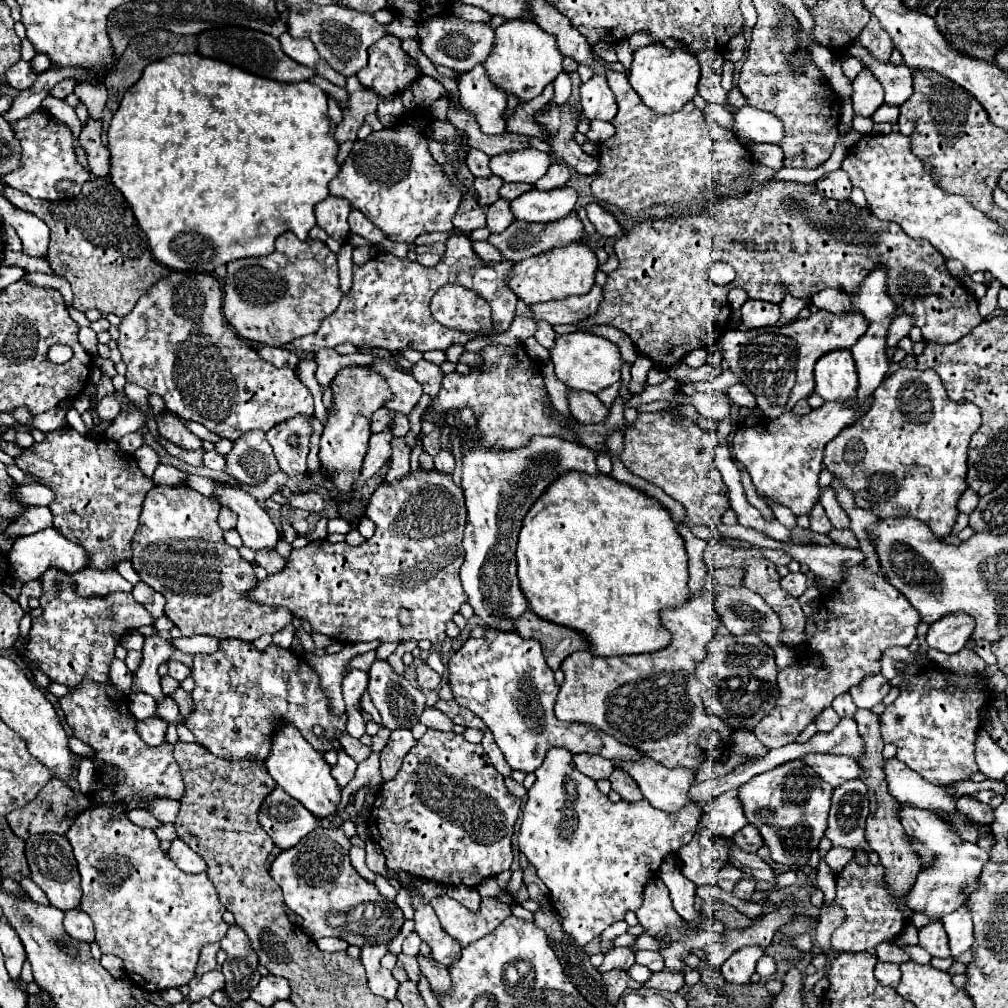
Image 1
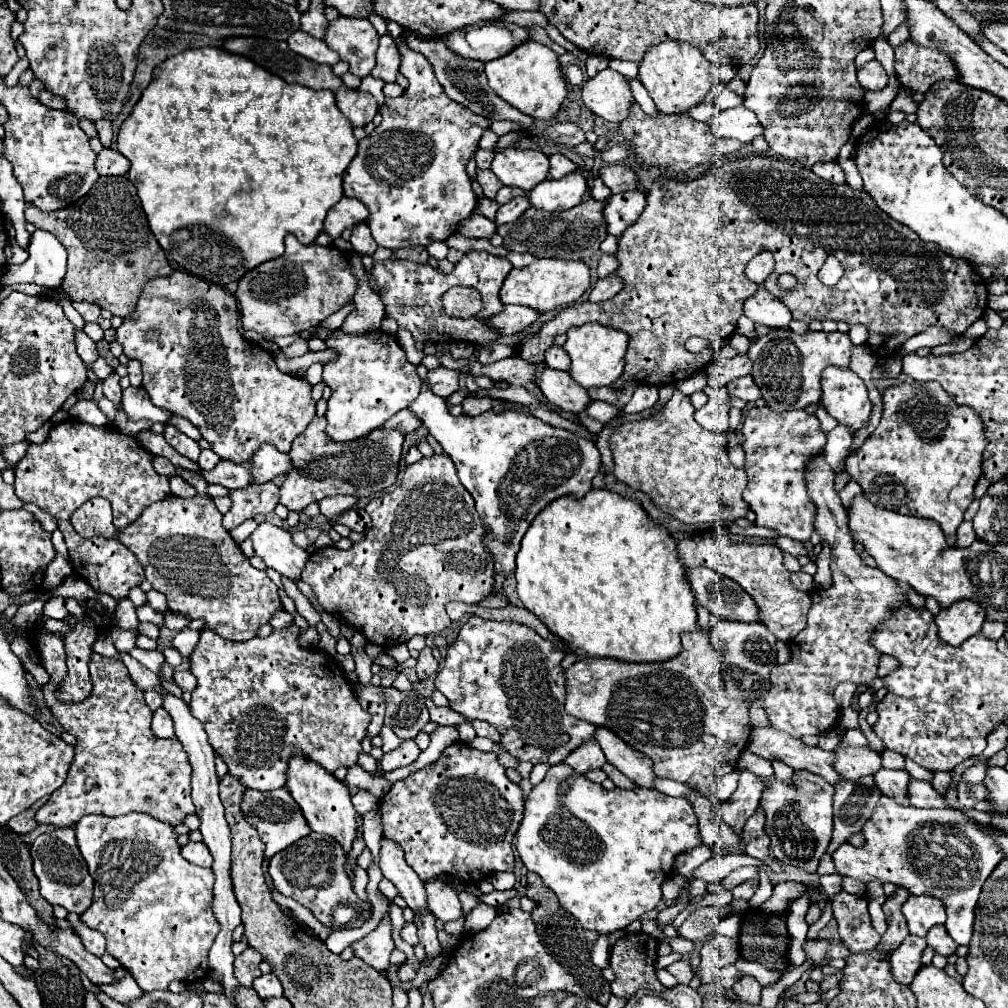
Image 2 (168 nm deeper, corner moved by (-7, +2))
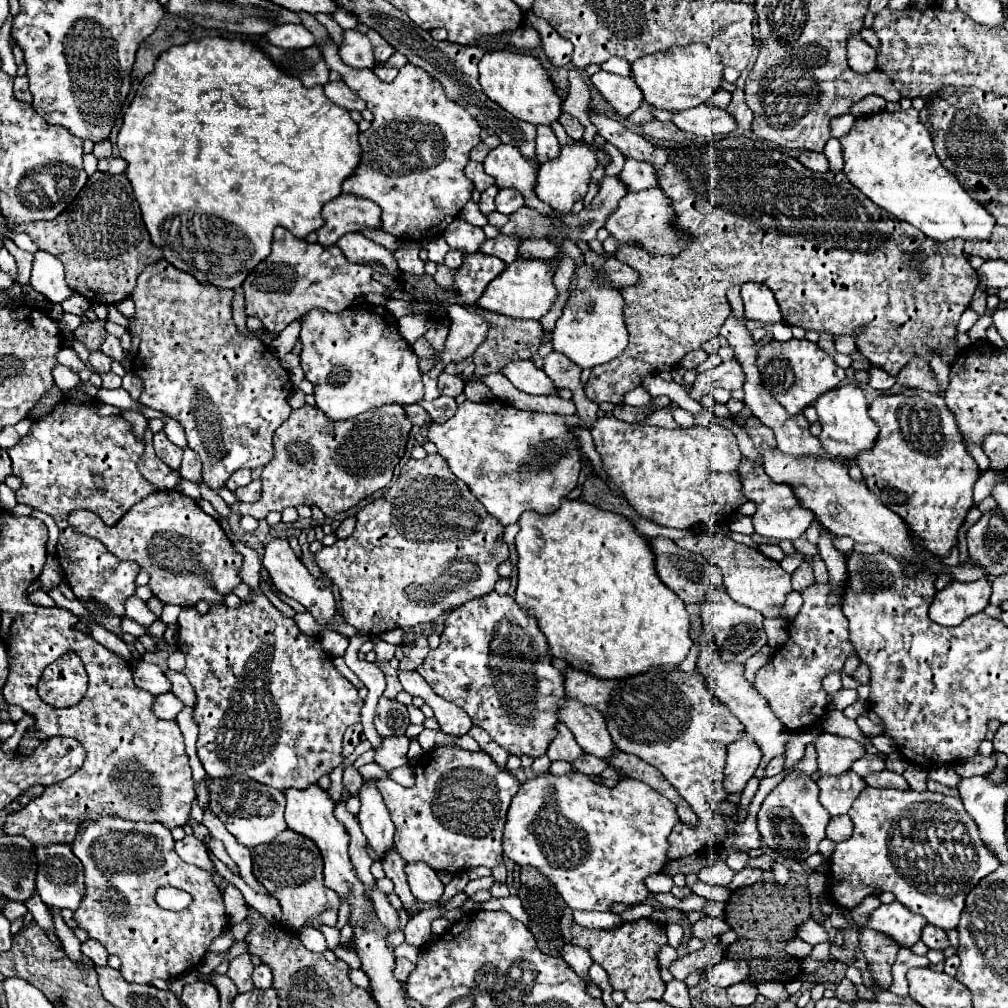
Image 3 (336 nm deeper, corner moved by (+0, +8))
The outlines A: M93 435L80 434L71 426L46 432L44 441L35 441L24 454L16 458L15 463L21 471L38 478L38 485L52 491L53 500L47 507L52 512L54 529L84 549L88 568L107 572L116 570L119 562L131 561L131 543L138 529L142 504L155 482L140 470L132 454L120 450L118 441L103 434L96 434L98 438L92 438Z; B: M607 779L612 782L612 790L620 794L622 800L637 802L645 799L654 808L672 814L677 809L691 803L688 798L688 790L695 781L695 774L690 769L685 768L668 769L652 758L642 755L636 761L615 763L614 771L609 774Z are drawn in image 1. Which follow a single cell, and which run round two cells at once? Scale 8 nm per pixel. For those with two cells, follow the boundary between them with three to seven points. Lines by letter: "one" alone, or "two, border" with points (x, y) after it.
A: one
B: two, border (615, 767), (621, 768), (628, 774), (644, 798)

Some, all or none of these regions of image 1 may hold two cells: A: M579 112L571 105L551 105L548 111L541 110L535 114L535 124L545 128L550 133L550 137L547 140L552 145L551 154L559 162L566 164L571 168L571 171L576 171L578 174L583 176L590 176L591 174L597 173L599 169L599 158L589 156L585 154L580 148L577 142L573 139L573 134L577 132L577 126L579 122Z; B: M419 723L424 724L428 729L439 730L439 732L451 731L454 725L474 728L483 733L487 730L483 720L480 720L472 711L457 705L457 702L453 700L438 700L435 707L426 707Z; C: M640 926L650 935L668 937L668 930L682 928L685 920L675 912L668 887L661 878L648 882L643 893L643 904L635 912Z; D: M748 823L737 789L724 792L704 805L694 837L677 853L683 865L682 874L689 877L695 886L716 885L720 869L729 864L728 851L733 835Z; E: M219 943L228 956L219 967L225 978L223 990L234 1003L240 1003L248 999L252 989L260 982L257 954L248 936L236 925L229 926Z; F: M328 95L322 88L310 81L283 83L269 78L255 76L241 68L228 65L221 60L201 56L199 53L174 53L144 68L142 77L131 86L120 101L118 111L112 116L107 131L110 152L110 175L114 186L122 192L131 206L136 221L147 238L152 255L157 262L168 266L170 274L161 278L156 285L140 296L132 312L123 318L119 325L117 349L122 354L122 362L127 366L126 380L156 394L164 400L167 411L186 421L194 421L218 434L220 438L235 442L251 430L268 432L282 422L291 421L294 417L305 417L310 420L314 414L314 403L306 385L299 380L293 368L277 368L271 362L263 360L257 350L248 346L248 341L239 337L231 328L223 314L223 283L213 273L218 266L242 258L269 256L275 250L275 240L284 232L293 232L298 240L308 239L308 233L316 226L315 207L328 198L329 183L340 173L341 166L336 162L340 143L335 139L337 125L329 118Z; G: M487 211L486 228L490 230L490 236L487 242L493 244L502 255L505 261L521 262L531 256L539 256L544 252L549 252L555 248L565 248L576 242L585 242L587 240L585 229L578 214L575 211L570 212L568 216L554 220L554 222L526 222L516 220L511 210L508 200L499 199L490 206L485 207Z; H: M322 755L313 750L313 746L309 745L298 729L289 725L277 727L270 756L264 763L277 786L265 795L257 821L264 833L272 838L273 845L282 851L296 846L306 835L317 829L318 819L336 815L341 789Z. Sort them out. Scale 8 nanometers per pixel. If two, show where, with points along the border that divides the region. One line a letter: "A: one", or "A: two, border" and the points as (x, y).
A: one
B: two, border (434, 707), (439, 709), (454, 724)
C: one
D: one
E: one
F: two, border (171, 271), (192, 271), (212, 275)
G: two, border (514, 218), (501, 231), (491, 233)
H: two, border (277, 785), (295, 798), (317, 819)

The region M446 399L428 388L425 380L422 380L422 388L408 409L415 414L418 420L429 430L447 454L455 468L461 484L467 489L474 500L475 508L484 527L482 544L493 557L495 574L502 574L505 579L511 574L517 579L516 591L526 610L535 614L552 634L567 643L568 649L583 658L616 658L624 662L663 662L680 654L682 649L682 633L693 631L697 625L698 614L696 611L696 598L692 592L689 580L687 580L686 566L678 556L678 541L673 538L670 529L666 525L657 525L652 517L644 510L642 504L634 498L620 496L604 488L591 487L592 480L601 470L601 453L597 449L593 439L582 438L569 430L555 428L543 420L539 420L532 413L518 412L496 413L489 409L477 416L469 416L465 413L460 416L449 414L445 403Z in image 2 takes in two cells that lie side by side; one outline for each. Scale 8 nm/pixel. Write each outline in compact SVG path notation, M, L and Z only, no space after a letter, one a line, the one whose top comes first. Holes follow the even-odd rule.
M422 380L419 395L410 402L408 409L427 427L428 434L441 444L444 454L455 464L459 481L471 494L481 517L484 527L482 544L493 557L495 574L502 574L507 579L515 572L521 540L535 516L560 496L574 495L579 498L587 495L592 489L592 480L601 470L601 453L593 439L587 440L569 430L555 428L532 413L496 413L489 409L475 417L465 413L454 416L449 414L445 401L442 396L436 396L428 388L427 382Z
M592 488L579 498L560 496L535 516L521 540L514 572L516 591L525 609L567 643L579 659L663 662L680 654L682 633L698 626L696 598L677 548L670 529L657 525L634 498L604 488Z

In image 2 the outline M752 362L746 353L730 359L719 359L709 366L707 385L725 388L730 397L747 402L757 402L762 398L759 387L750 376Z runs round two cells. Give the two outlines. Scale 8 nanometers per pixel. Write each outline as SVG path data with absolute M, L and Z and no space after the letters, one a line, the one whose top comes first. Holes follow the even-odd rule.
M747 353L730 359L717 358L717 362L713 362L709 366L709 380L706 380L707 385L713 388L725 388L729 382L750 375L751 368L752 362Z
M750 375L737 378L726 384L725 387L727 393L730 397L735 397L735 399L744 400L747 402L757 402L762 398L761 391L759 387L755 384L755 381Z

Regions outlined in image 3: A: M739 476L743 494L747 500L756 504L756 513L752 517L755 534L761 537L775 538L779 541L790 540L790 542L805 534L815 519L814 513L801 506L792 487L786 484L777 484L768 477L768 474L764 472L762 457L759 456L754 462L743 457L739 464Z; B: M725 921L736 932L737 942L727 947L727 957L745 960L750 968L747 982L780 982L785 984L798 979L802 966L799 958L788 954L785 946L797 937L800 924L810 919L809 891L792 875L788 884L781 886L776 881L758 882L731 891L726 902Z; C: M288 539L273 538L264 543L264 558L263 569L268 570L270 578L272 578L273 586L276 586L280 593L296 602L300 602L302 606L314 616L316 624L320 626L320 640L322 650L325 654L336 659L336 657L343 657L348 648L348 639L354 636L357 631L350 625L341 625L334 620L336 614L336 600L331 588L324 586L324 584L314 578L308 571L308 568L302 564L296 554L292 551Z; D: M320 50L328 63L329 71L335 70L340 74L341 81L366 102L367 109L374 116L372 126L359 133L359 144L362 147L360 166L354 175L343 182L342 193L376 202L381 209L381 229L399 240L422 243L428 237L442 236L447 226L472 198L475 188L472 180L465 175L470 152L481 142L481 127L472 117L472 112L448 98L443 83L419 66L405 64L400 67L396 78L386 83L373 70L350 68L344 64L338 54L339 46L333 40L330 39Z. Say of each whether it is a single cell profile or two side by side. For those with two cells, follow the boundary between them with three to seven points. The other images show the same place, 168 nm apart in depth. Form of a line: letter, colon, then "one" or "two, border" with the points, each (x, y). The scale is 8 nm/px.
A: one
B: one
C: two, border (321, 632), (332, 630), (339, 632), (346, 638)
D: one

